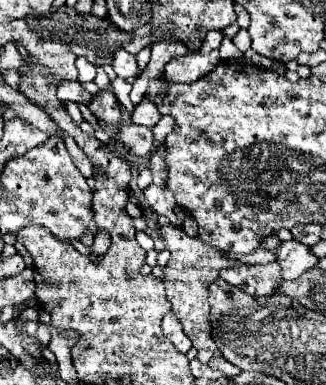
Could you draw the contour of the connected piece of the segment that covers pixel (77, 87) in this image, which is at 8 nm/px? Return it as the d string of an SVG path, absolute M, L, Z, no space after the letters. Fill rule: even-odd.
M77 81L59 83L57 95L59 95L59 99L63 99L65 103L73 101L73 103L79 103L79 105L89 105L89 103L93 101L93 95L91 95L89 91L85 91L85 89L81 87L81 83L77 83Z

